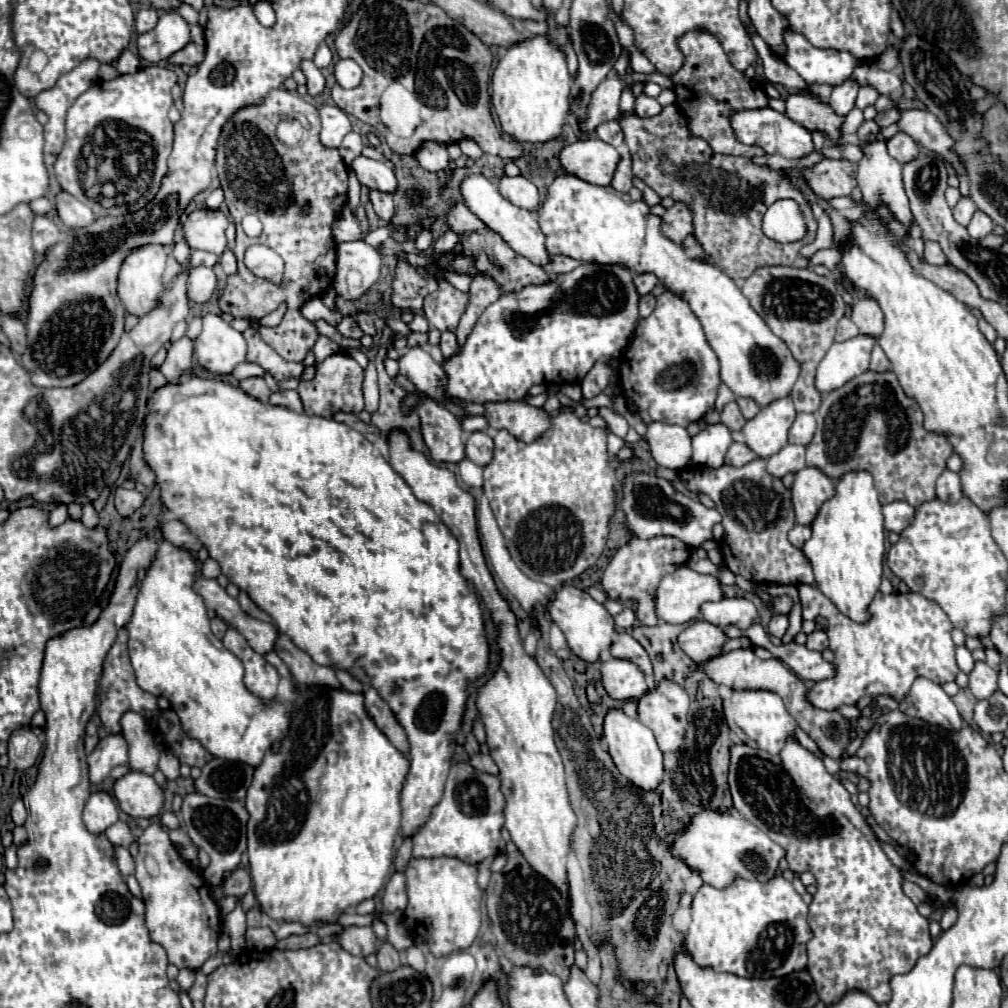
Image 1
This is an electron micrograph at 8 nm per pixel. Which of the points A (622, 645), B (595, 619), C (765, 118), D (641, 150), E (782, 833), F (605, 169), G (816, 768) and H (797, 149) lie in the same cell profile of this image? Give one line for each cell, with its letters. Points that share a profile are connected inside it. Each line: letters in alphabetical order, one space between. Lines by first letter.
A
B
C H
D
E G
F

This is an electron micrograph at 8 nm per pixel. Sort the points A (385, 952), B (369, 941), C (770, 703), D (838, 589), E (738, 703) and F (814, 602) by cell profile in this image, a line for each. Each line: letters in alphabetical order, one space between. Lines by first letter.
A
B
C E
D
F

